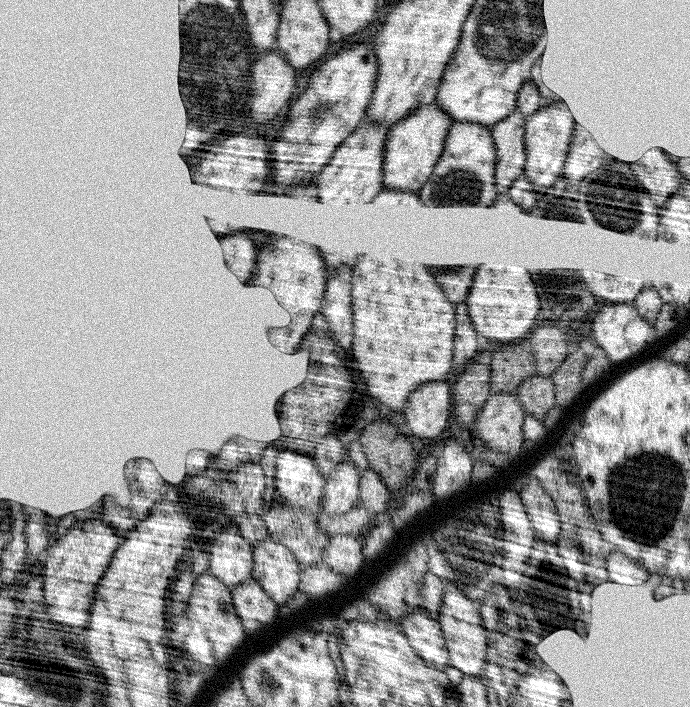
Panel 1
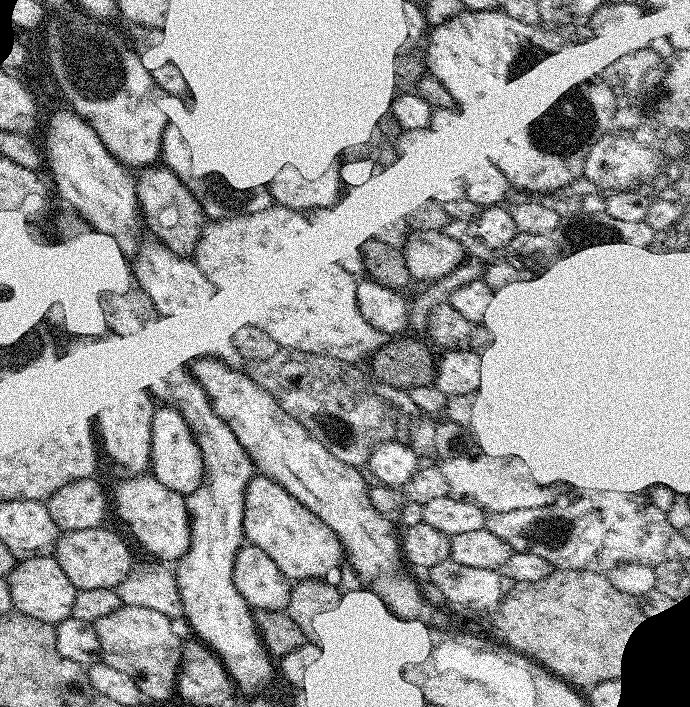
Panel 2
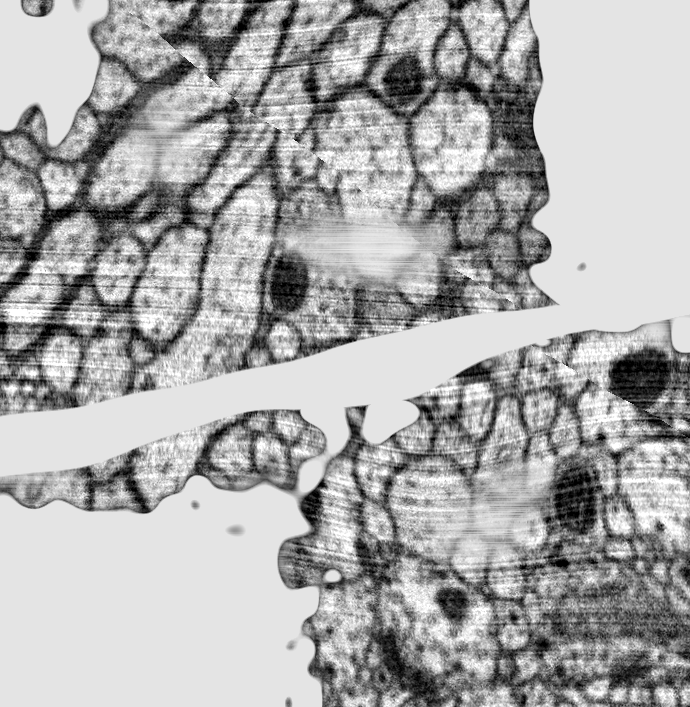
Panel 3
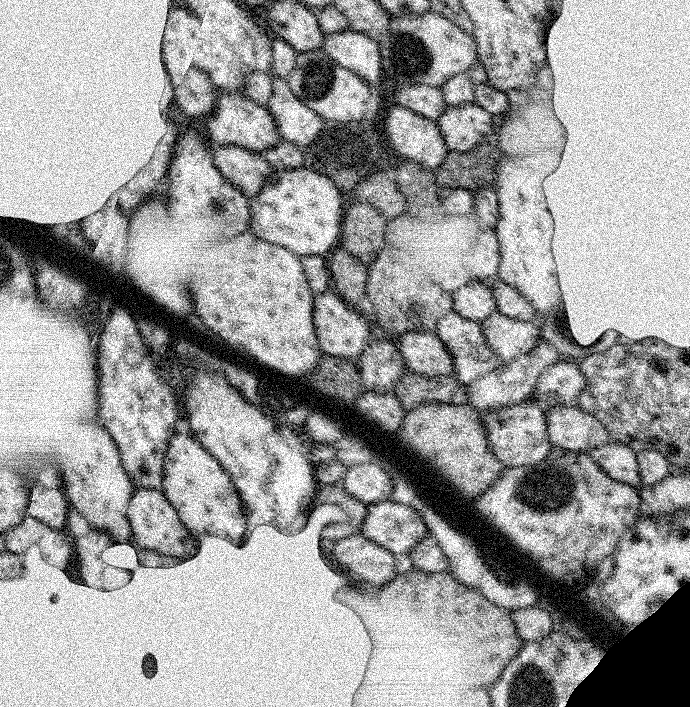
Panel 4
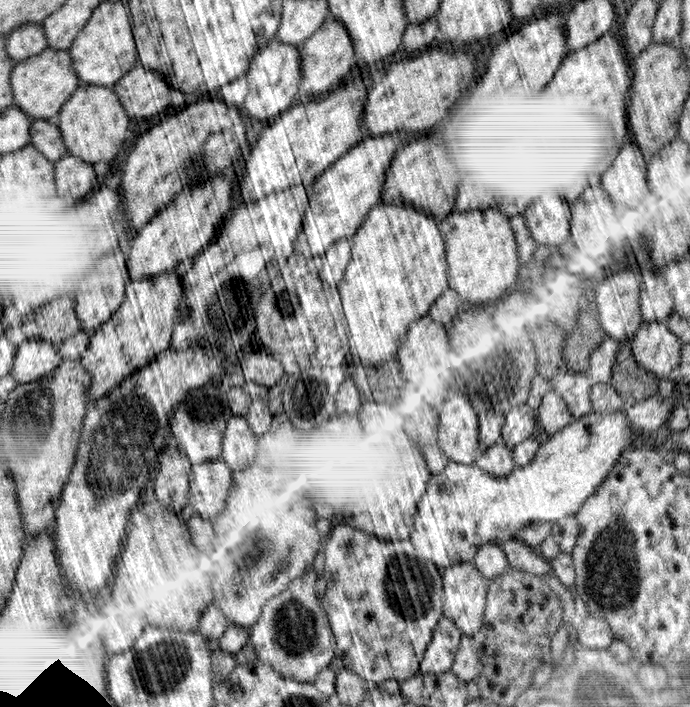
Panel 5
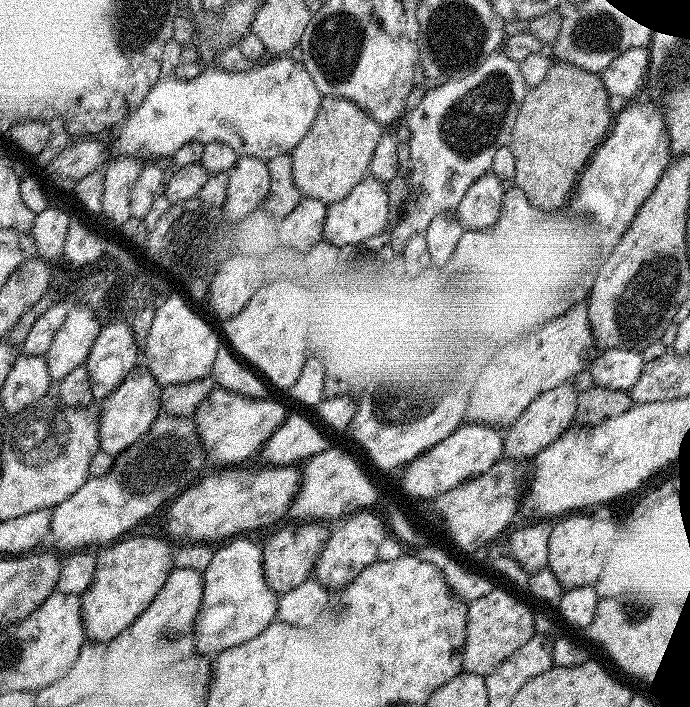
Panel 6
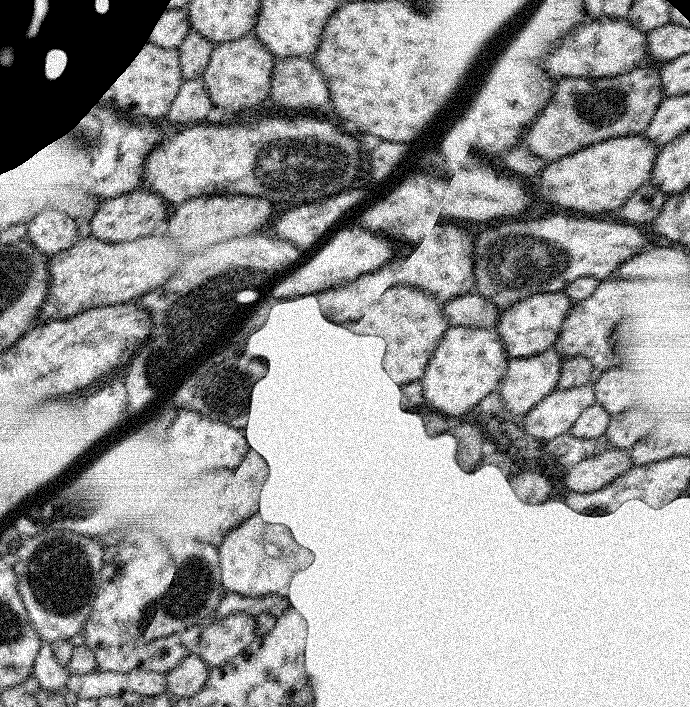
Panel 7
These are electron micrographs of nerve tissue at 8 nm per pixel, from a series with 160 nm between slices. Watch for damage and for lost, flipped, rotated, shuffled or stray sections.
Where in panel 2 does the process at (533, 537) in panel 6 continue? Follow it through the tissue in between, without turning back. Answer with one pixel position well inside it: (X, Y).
(154, 587)

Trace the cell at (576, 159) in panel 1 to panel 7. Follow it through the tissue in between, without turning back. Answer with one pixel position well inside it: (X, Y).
(526, 382)

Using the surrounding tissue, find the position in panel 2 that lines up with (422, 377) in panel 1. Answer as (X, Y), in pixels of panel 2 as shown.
(343, 294)

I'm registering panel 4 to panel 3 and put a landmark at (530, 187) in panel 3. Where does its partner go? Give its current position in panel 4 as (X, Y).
(382, 166)

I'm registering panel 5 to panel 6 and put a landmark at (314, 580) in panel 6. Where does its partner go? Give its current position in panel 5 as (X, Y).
(284, 58)

